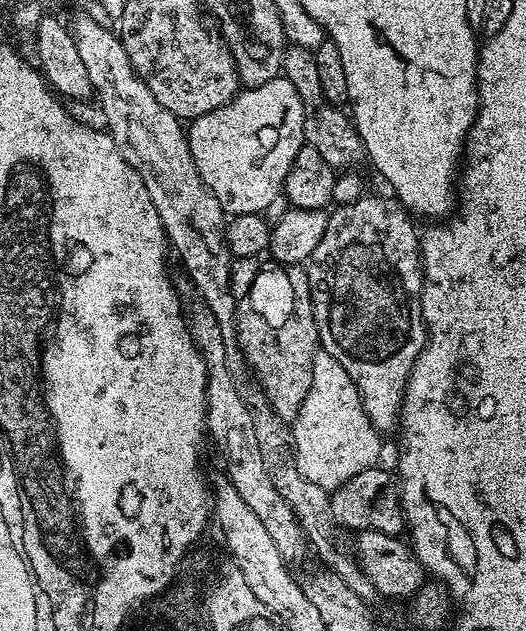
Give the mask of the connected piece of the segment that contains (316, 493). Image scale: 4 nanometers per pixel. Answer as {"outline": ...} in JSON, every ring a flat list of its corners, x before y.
{"outline":[[85,16,81,20,81,28,74,27,72,33,75,50,79,50,87,78,91,78,95,100,101,103,101,112,105,115,104,127,115,146,119,146,123,158,127,158,129,165,145,177,147,194,151,194,151,202,155,202,155,210,165,227,166,241,172,251,173,248,177,251,190,282,197,287,196,295,205,303,207,310,215,314,215,322,221,324,227,368,231,370,239,398,243,398,243,406,247,406,251,414,251,422,255,422,255,438,259,441,263,462,267,462,267,474,271,474,271,482,275,482,275,490,279,490,279,494,283,494,283,502,291,506,299,526,305,531,308,547,317,551,318,558,325,563,322,565,328,571,339,574,339,578,343,578,343,582,347,582,359,598,373,602,373,599,378,599,378,590,371,578,363,574,350,533,331,510,330,493,315,486,315,482,307,482,307,478,299,474,293,429,275,414,263,390,254,381,245,357,241,355,241,346,237,343,238,298,231,294,234,256,225,241,227,213,203,182,195,166,195,158,191,158,189,137,182,121,171,114,171,110,164,108,159,98,147,90,143,78,135,74,131,58,127,58,127,50,116,31,108,32,99,21]]}

